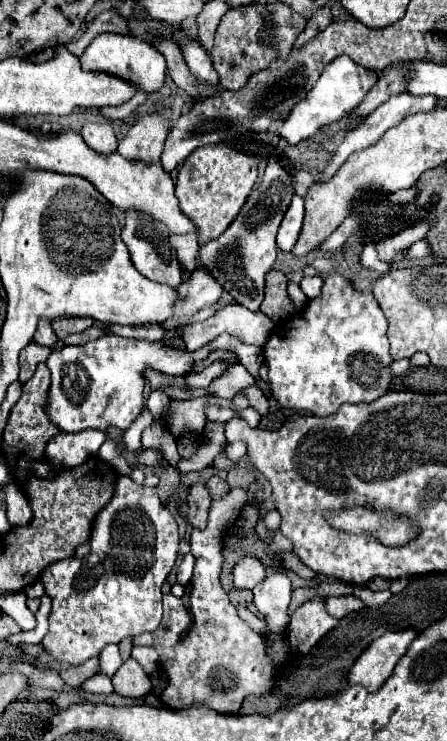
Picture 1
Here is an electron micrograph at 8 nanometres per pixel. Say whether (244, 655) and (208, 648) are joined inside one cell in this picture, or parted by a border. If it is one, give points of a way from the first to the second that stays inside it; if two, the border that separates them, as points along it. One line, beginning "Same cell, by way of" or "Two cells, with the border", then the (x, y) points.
Same cell, by way of (226, 651)

